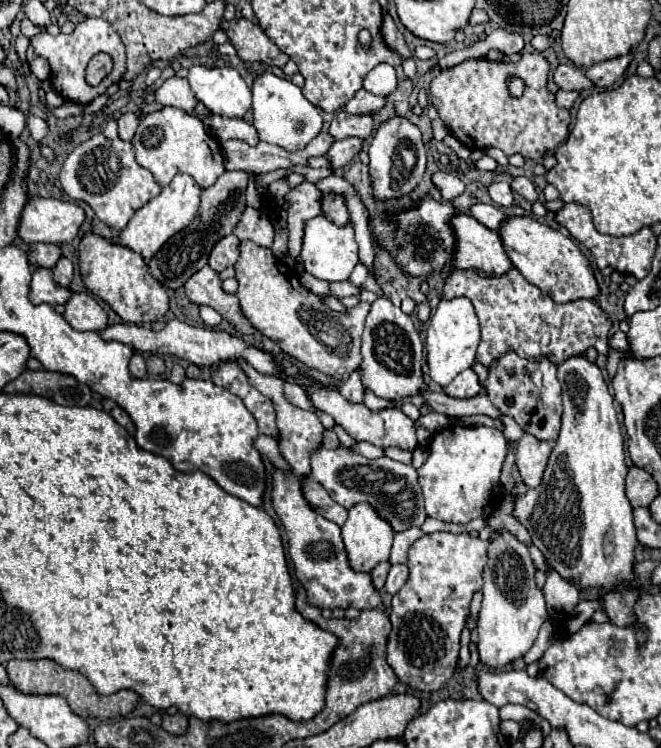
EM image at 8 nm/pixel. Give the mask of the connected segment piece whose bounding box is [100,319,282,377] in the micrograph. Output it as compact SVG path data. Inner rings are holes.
M176 319L174 321L168 321L168 325L162 331L152 331L152 329L144 329L140 325L120 323L120 325L108 325L104 331L100 331L100 335L106 341L122 341L122 343L134 347L136 351L150 351L154 355L168 353L168 355L176 355L176 357L180 357L180 359L184 359L188 363L206 365L206 367L218 365L222 361L238 361L238 359L244 359L248 365L252 365L262 375L282 377L282 367L272 357L272 353L262 351L262 349L258 349L254 345L248 345L244 339L240 339L236 335L230 335L226 331L192 327L192 325L182 323L182 321L176 321Z

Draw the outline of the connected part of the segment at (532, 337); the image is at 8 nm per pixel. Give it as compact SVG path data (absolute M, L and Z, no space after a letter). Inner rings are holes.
M454 269L444 283L442 299L454 297L468 297L474 305L482 329L476 361L486 369L508 351L516 351L526 359L548 357L554 365L562 363L566 357L574 357L574 353L584 353L588 347L596 347L604 357L610 351L608 335L612 323L594 301L576 299L562 305L554 303L536 285L528 283L518 269L510 269L500 277L480 275L472 269Z

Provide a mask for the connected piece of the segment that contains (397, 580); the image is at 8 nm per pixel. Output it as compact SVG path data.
M392 565L388 579L386 579L386 585L384 585L384 591L390 595L398 593L400 587L406 583L406 579L408 579L408 567L406 565Z

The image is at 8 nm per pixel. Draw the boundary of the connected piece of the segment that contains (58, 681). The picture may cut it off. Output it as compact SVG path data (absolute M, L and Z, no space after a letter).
M40 659L40 661L10 661L6 665L10 683L20 691L20 693L32 693L32 695L60 695L68 701L70 709L74 713L78 713L80 717L98 717L98 719L116 719L116 717L126 717L134 711L136 703L138 703L138 693L134 691L118 691L110 697L100 695L94 685L78 671L66 671L62 669L58 663L50 661L50 659Z

